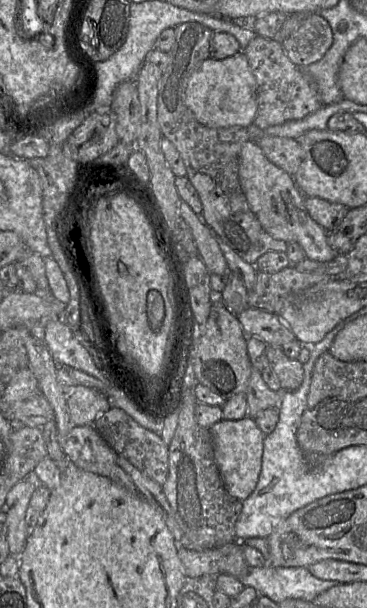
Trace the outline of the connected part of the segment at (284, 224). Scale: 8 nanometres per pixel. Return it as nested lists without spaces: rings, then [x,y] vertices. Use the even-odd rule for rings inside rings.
[[[246,142],[239,154],[239,181],[250,209],[263,229],[274,239],[296,243],[302,247],[306,258],[329,262],[336,252],[327,243],[327,233],[308,214],[304,195],[297,188],[294,178],[271,163],[256,142]]]

